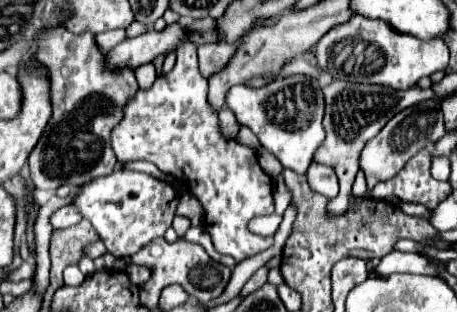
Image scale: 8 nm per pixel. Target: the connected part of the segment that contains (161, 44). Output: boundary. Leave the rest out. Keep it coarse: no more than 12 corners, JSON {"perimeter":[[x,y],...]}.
{"perimeter":[[181,22],[127,38],[107,54],[109,68],[151,62],[187,42]]}

